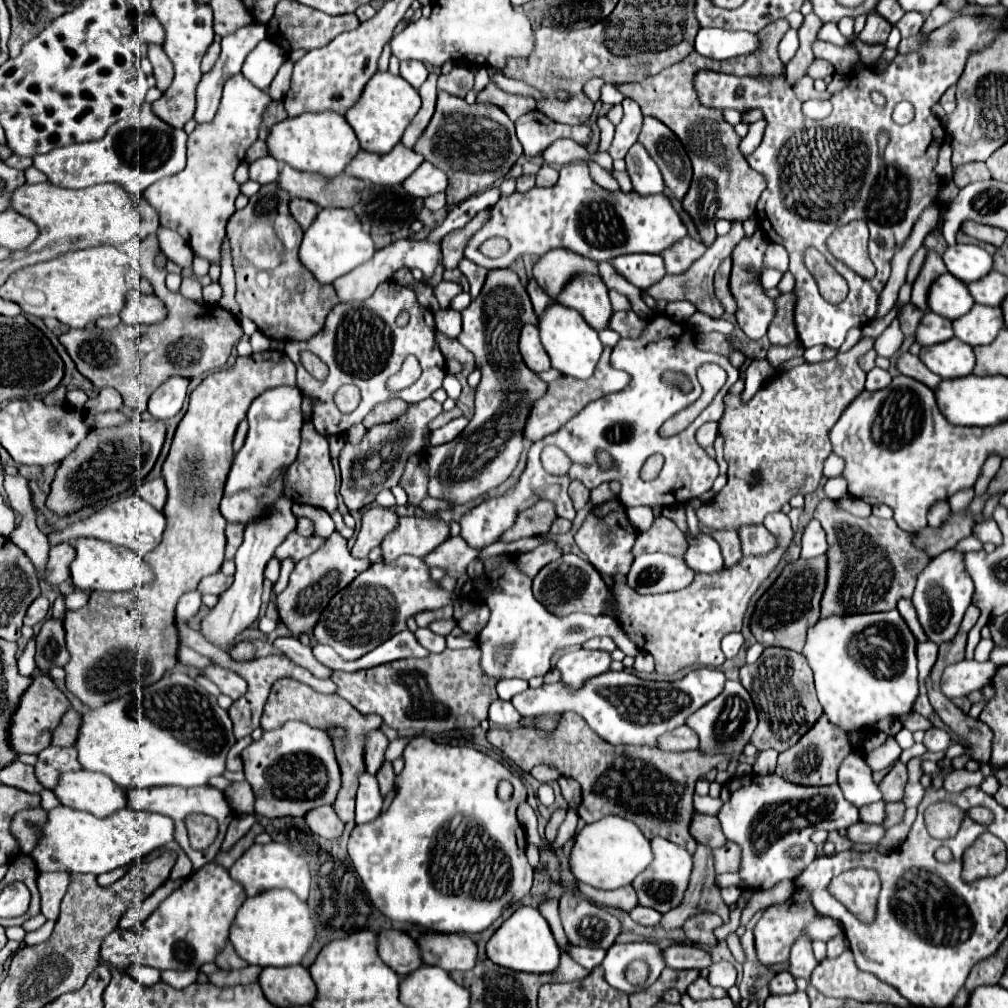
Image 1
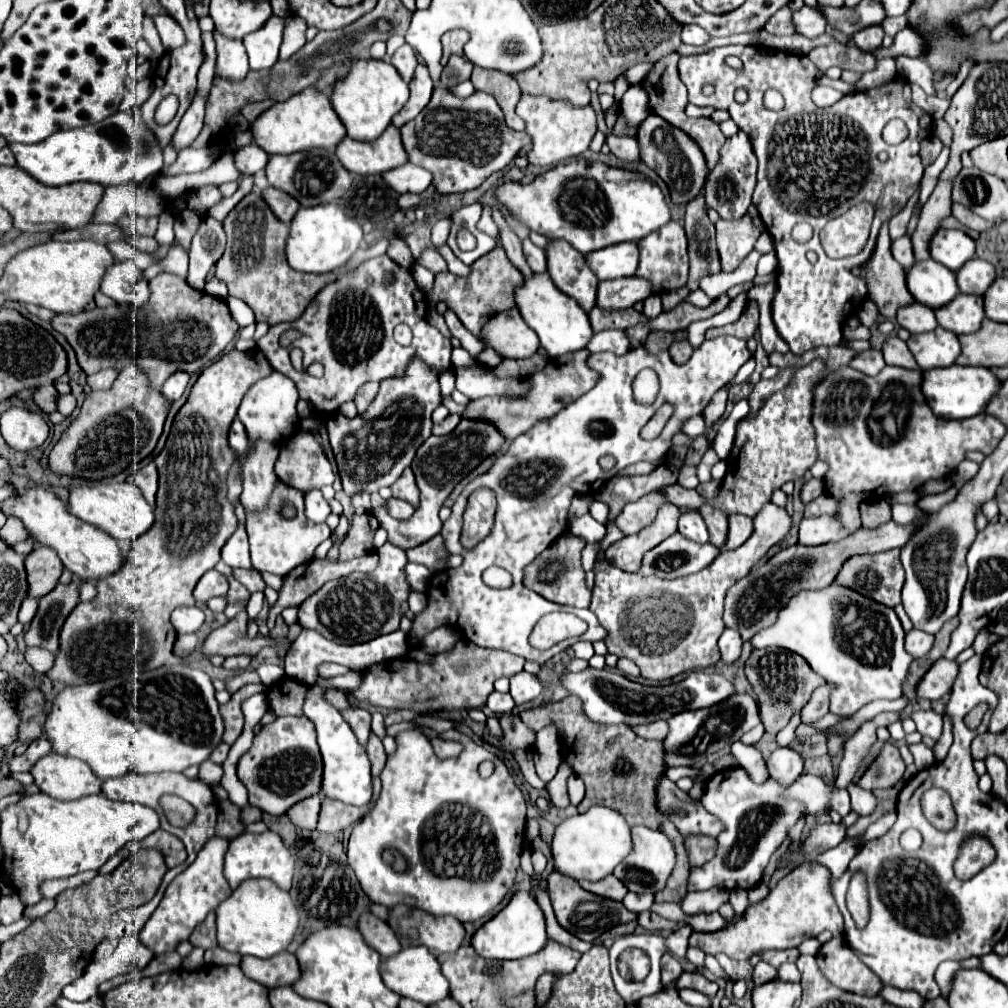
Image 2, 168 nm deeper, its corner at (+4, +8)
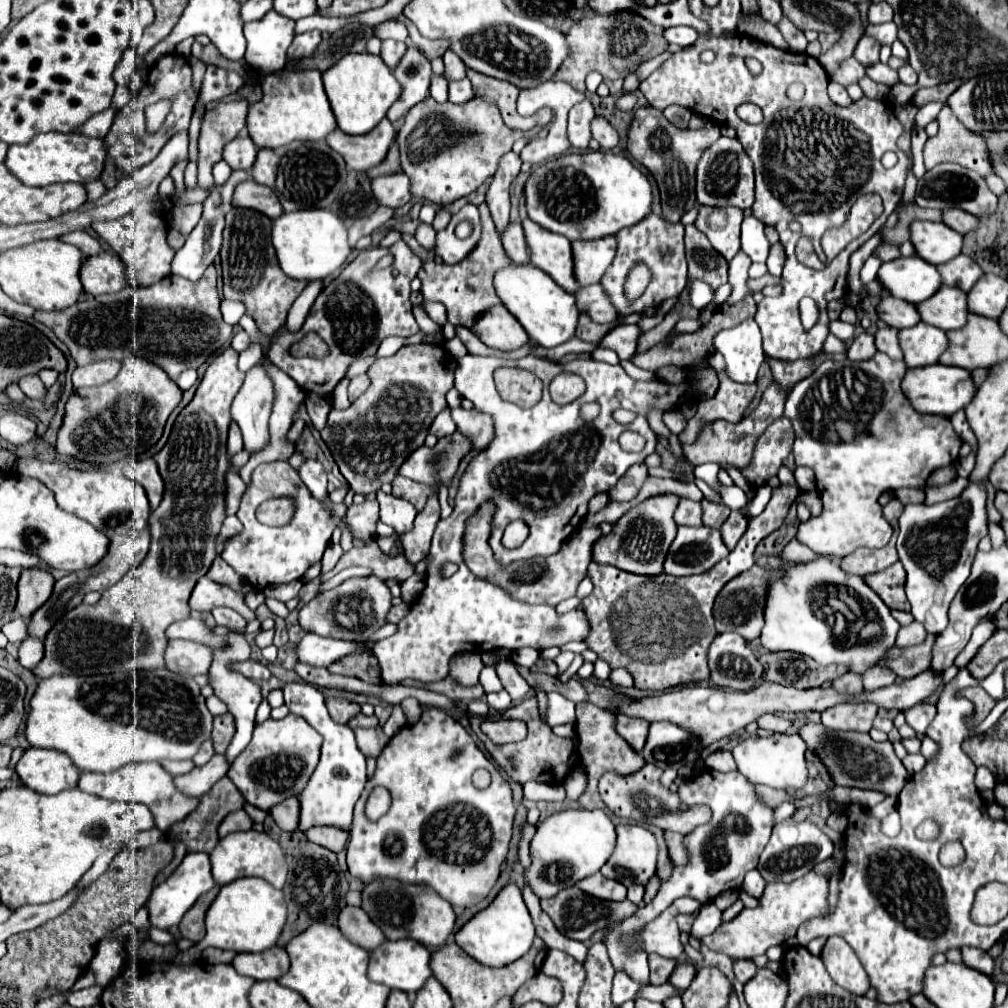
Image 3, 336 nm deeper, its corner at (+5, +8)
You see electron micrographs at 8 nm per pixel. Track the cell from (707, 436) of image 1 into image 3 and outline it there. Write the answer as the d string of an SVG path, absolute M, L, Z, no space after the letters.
M665 412L663 422L669 428L669 432L673 432L673 434L681 434L685 428L685 418L681 412Z

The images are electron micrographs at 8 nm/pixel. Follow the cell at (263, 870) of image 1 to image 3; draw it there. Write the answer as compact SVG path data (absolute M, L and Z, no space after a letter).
M257 830L227 834L213 848L213 852L209 854L209 860L211 860L211 874L213 874L215 882L221 886L229 884L237 878L243 878L243 876L257 876L281 890L285 884L285 878L287 878L287 862L285 862L285 854L283 854L281 846L265 832L257 832Z

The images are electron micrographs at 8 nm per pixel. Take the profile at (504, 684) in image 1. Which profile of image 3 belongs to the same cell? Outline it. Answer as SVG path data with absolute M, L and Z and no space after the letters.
M483 668L481 676L479 676L479 684L483 686L485 692L497 692L503 688L497 674L495 674L495 668Z

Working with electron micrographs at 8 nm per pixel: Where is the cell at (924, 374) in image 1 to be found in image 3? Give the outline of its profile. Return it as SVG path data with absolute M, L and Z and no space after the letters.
M889 326L887 328L879 328L875 332L875 346L877 346L879 352L885 352L893 360L901 360L903 358L895 328L889 328Z

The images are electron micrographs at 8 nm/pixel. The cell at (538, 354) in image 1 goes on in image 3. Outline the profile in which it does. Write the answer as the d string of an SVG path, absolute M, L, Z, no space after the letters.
M497 304L483 312L475 320L471 332L483 344L497 350L517 350L529 342L525 328L519 326L519 320L503 304Z

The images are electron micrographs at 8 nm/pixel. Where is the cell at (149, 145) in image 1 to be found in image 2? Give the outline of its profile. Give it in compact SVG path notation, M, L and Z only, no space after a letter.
M116 112L108 118L104 118L102 122L96 122L96 124L84 126L84 128L56 132L38 144L30 144L30 146L28 144L8 144L8 146L14 152L18 166L46 186L64 186L64 184L72 184L72 182L98 182L102 186L128 184L128 182L142 184L148 176L154 176L154 174L158 174L158 170L162 170L162 164L164 164L162 146L142 120L128 118L128 114L130 112L126 112L126 122L122 122L124 112Z

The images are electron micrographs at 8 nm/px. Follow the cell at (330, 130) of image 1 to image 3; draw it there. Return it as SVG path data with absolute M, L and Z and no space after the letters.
M281 70L267 74L263 98L249 108L247 130L257 148L281 148L293 140L323 140L329 130L337 128L319 70Z

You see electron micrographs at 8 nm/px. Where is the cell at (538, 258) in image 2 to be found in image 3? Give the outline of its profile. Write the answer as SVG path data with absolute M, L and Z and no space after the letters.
M509 222L509 226L501 232L501 242L513 264L527 264L527 246L521 224Z

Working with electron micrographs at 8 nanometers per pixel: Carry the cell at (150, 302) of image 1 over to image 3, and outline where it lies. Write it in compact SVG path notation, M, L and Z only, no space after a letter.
M113 252L87 256L79 270L79 278L81 278L83 290L93 296L119 292L121 288L127 288L125 266L121 266L117 254Z

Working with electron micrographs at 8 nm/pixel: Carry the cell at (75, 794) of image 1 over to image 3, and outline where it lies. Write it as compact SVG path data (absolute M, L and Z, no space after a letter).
M27 748L15 766L17 776L25 786L41 794L57 794L77 786L79 768L71 758L57 750Z

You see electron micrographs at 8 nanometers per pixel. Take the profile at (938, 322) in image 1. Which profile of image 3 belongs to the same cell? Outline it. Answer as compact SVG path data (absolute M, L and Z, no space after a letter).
M881 298L877 304L877 316L887 326L893 326L897 330L911 328L919 322L919 314L913 304L901 302L897 298Z

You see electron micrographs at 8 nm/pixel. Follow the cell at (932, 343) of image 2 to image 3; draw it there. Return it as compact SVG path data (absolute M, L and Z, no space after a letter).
M919 322L913 328L899 330L899 344L907 368L919 368L939 362L939 356L947 348L947 336L943 330Z

